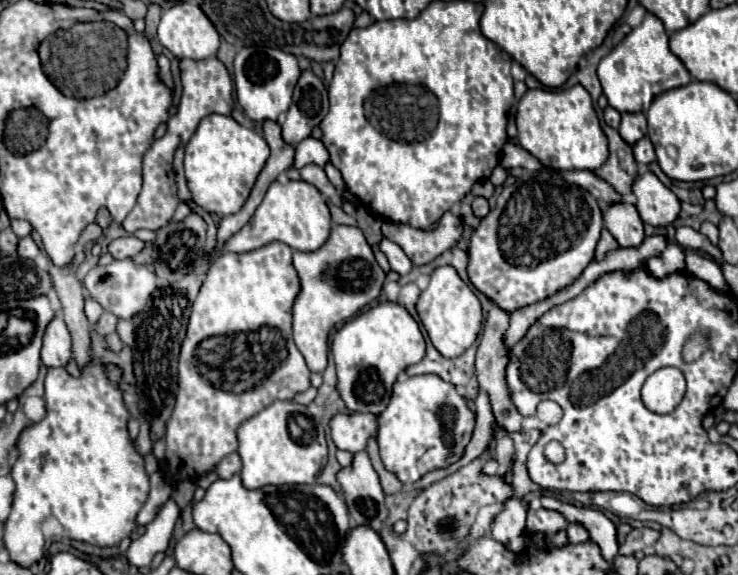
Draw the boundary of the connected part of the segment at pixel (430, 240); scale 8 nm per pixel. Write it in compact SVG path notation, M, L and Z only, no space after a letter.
M447 212L433 230L417 230L395 222L383 224L383 236L399 244L415 266L429 264L439 254L453 248L461 240L461 234L463 234L461 218L453 216L451 212Z

